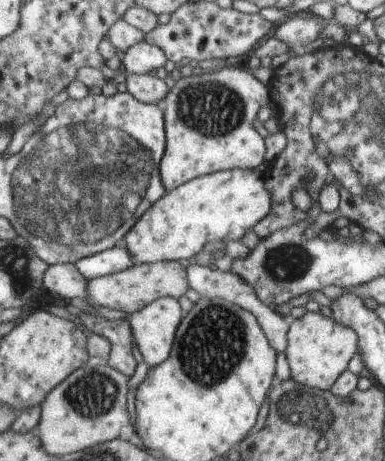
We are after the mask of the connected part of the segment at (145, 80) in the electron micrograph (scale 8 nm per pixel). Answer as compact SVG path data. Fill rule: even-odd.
M156 73L129 74L127 78L128 91L144 103L162 104L166 101L171 89L164 79Z

